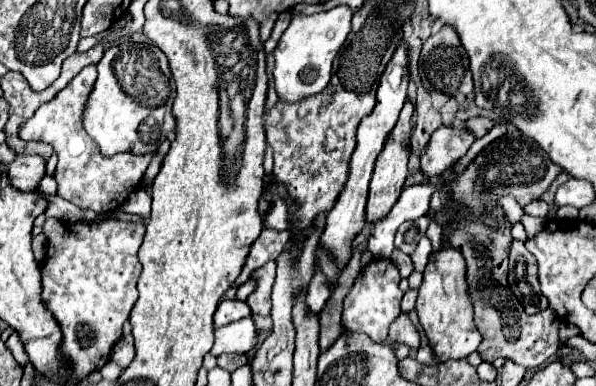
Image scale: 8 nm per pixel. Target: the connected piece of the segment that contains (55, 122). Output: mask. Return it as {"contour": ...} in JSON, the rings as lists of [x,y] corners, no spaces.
{"contour":[[[93,65],[85,67],[71,83],[59,91],[51,101],[43,103],[31,119],[27,119],[19,127],[19,137],[23,141],[41,141],[49,143],[57,153],[57,171],[55,181],[59,185],[59,195],[81,209],[93,209],[95,213],[107,213],[119,209],[129,193],[139,187],[141,177],[151,163],[153,153],[149,155],[133,155],[133,153],[117,153],[111,159],[99,153],[99,147],[85,135],[81,115],[85,111],[85,99],[89,99],[89,91],[93,91],[93,83],[97,79],[97,69]]]}

